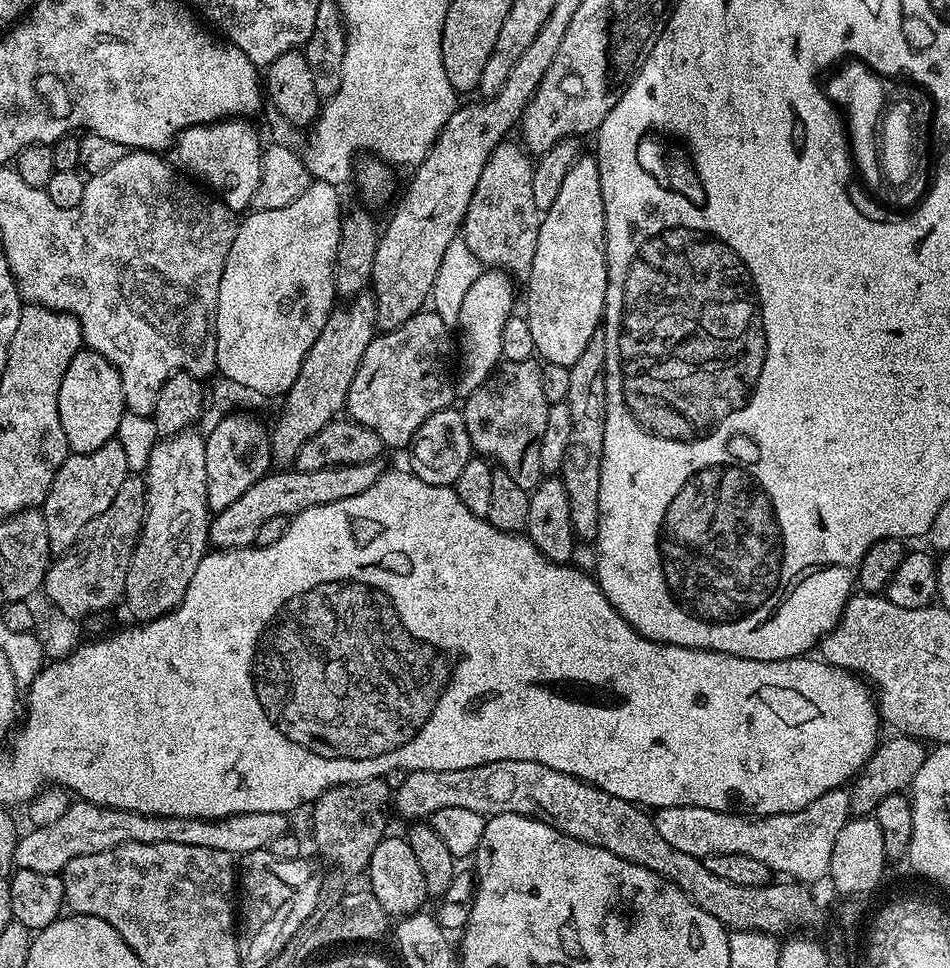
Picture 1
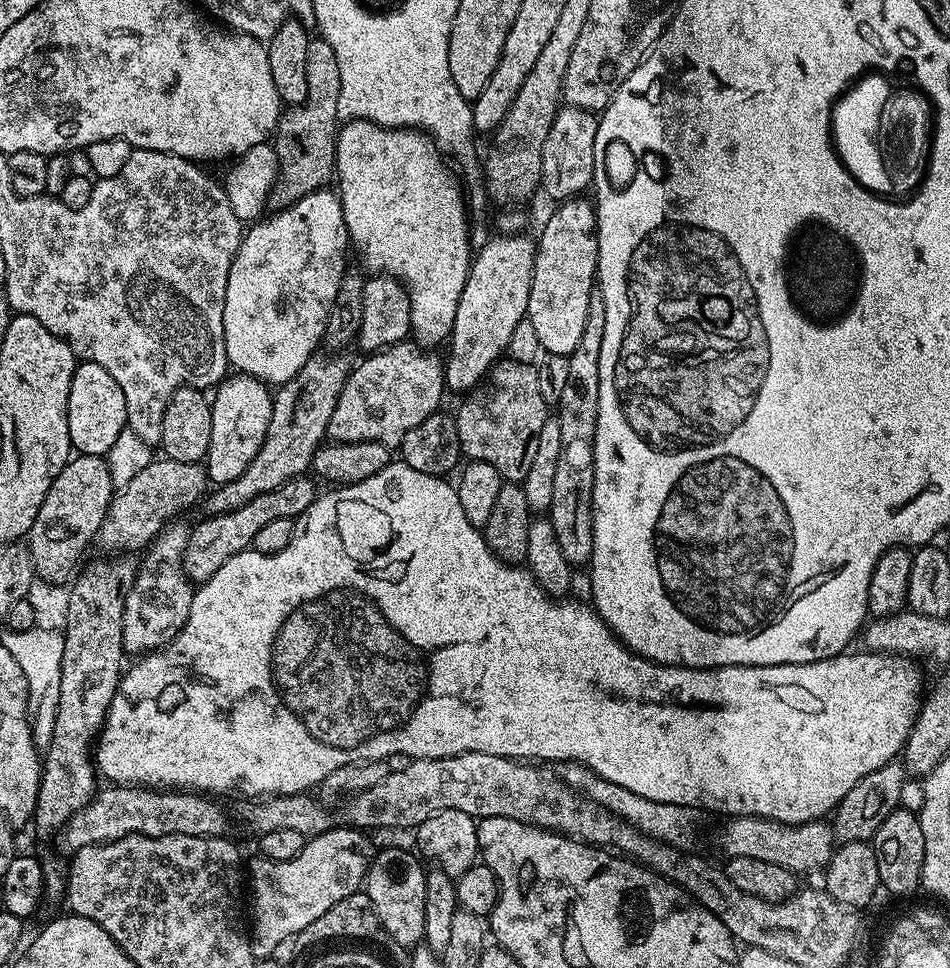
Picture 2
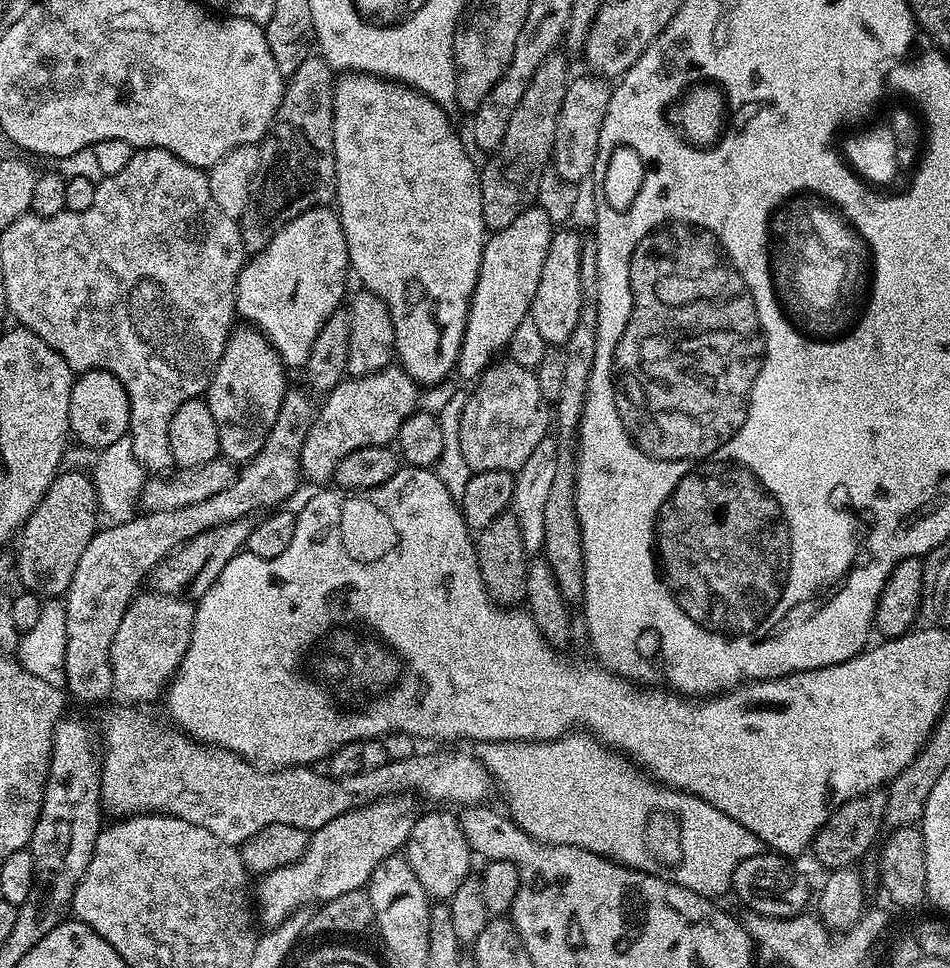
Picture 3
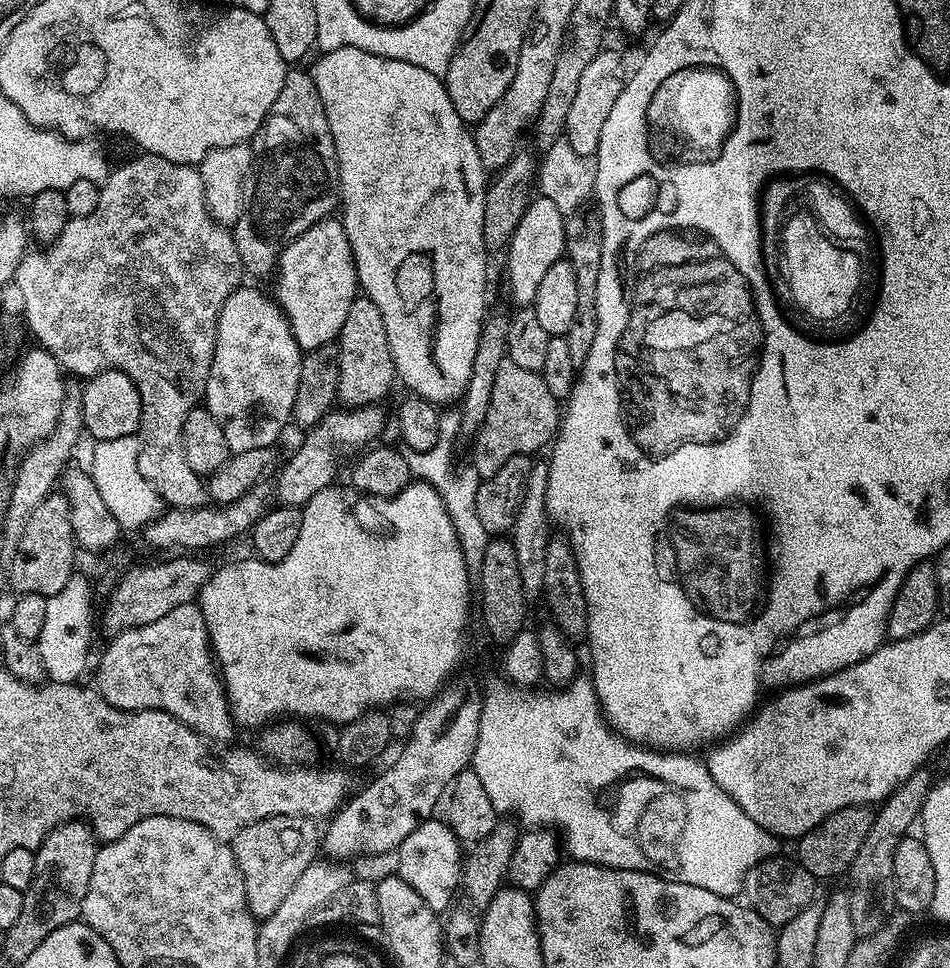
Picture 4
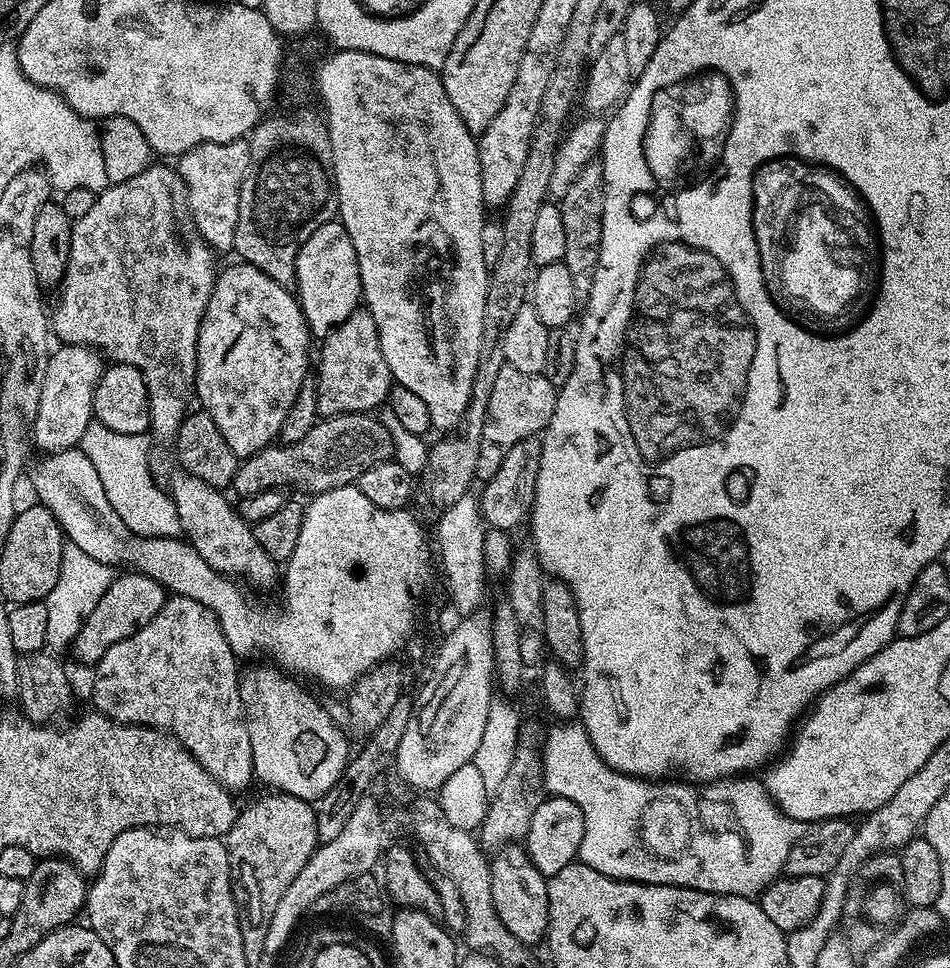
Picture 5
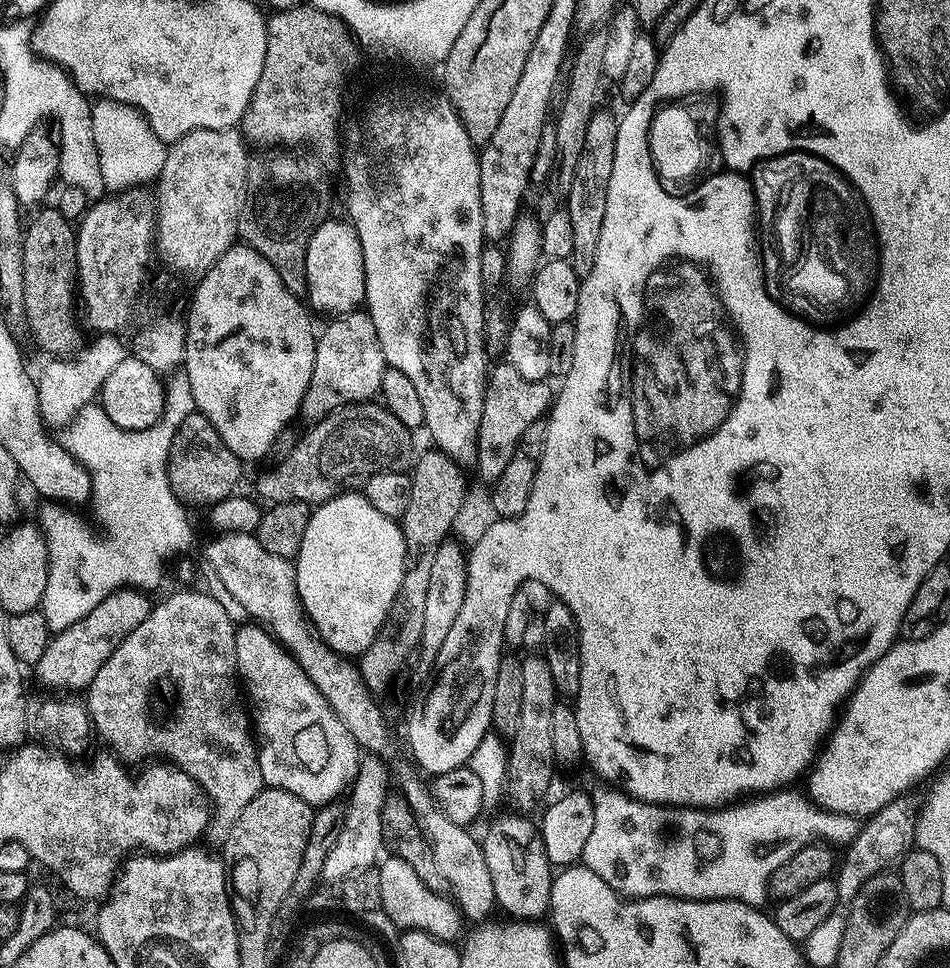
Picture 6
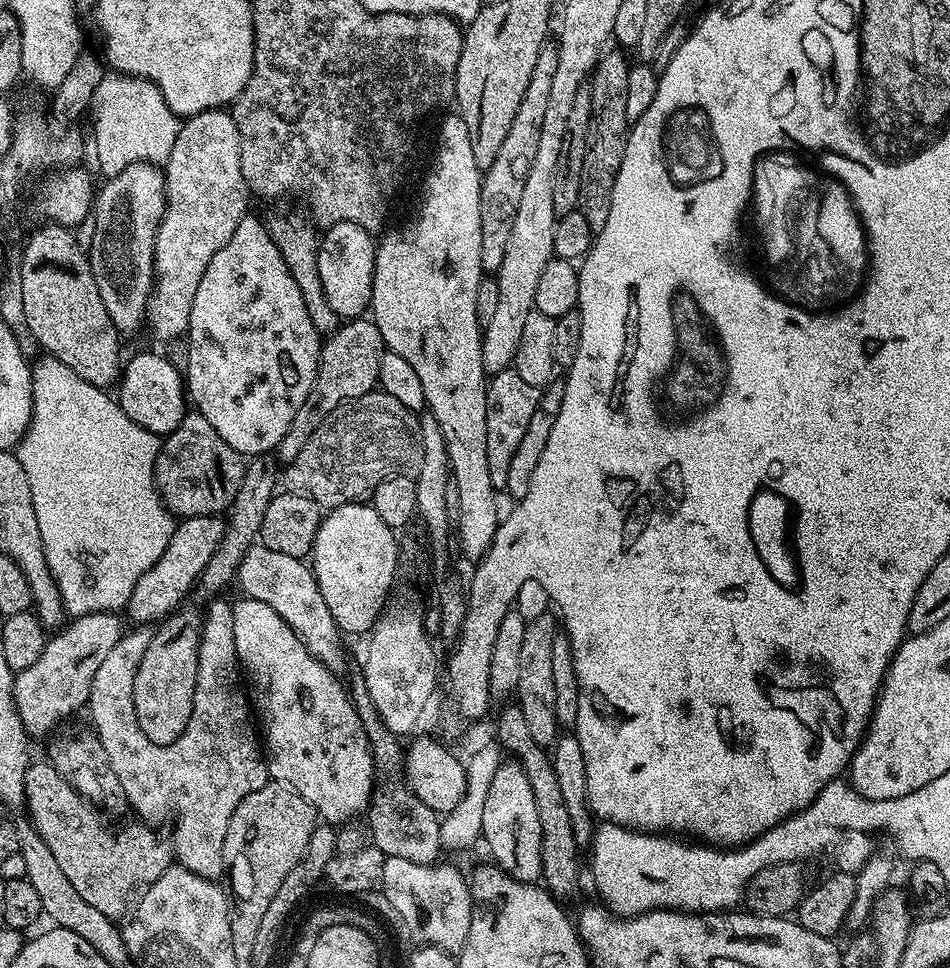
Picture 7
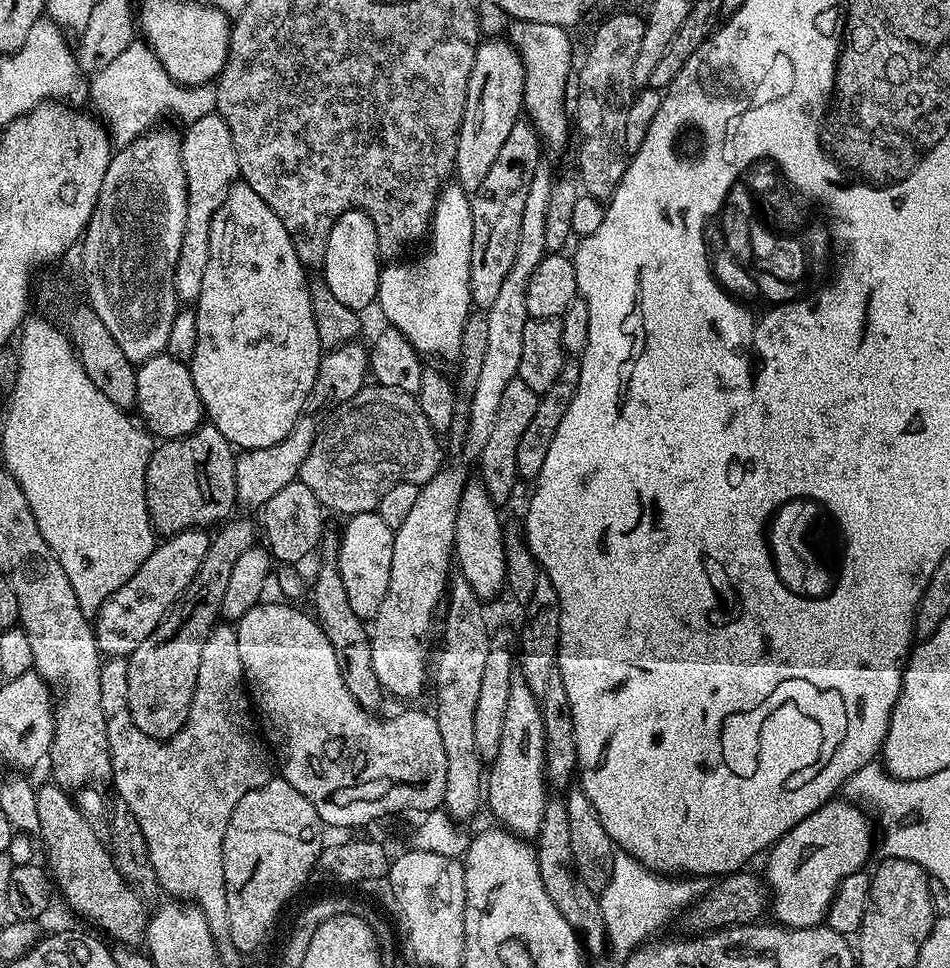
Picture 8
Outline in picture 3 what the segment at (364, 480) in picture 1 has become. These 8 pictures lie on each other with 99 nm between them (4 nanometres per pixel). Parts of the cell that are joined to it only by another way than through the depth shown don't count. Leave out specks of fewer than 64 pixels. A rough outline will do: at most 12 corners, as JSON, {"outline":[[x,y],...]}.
{"outline":[[253,517],[175,548],[151,579],[163,596],[199,598],[245,551]]}

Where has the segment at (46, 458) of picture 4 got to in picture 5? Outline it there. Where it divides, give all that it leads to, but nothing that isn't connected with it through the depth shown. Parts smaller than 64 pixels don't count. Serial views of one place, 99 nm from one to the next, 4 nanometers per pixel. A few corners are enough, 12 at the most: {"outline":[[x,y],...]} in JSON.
{"outline":[[61,343],[51,353],[31,441],[79,445],[106,360]]}

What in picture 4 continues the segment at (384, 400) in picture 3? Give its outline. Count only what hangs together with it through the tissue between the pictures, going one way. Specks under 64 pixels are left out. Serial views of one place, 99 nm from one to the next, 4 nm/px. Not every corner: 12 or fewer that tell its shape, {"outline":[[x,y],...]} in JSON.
{"outline":[[380,404],[333,410],[279,469],[274,496],[300,508],[333,487],[340,459],[380,436]]}

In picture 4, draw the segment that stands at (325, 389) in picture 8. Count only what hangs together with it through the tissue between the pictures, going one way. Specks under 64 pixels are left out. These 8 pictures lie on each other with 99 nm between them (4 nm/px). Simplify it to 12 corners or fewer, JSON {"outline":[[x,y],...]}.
{"outline":[[357,295],[338,337],[336,399],[380,404],[397,383],[378,306]]}

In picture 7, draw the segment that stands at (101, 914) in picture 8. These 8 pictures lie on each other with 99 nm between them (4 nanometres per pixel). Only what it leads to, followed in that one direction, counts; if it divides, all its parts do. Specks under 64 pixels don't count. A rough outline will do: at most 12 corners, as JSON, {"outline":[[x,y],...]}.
{"outline":[[51,763],[28,765],[27,819],[114,921],[173,867],[155,827],[120,833]]}

